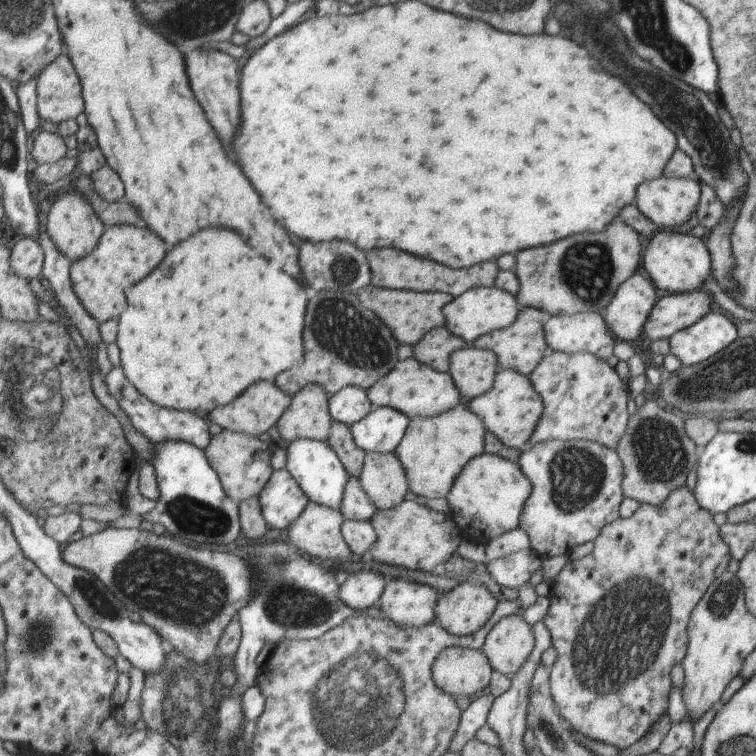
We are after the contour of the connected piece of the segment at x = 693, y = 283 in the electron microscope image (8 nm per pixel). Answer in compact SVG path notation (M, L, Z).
M663 230L657 232L645 246L643 266L657 288L670 293L684 293L699 288L707 278L709 253L701 240L686 233Z

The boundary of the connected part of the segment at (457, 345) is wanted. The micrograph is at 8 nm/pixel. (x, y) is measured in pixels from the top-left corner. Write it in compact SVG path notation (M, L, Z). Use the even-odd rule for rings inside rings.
M445 326L437 327L432 328L422 337L419 343L413 345L412 356L420 363L425 363L438 371L445 372L450 367L450 356L469 346L472 346L472 344L466 343Z

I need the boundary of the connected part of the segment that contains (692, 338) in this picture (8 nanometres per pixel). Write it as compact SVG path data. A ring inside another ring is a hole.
M717 309L668 337L669 353L686 367L703 362L739 338L734 320Z

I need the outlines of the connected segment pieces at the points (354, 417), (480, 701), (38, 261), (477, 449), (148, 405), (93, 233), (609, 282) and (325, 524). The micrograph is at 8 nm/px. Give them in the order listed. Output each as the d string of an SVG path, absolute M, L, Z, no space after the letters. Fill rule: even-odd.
M347 385L329 399L329 408L334 421L351 426L361 420L371 409L370 400L362 388Z
M478 694L469 706L461 712L457 728L453 733L448 750L459 753L463 745L473 739L473 735L486 723L486 714L494 697L488 694Z
M28 236L14 244L10 256L12 269L27 280L41 278L46 256L37 238Z
M461 404L434 417L420 418L417 416L413 418L413 424L408 425L409 432L404 432L405 440L400 440L401 448L397 448L397 452L393 452L395 456L401 456L400 463L405 464L404 472L409 472L408 490L421 498L446 498L463 465L472 456L477 456L484 451L486 429L483 420Z
M120 364L113 367L106 375L106 383L111 394L120 402L121 408L129 415L134 422L135 428L146 434L153 444L164 440L184 440L196 444L203 450L209 446L212 439L209 434L209 420L202 414L191 411L182 411L165 407L152 401L149 397L142 395L137 387L127 378L124 368Z
M68 191L53 199L52 207L48 211L48 233L73 262L97 248L106 227L96 209L77 191Z
M615 218L607 232L569 236L557 244L517 252L514 273L518 280L518 291L515 296L522 308L531 307L549 316L583 311L603 312L620 284L635 272L639 254L641 248L637 233Z
M308 501L303 514L287 526L293 546L323 562L345 562L349 556L344 537L339 534L341 514L337 509Z

